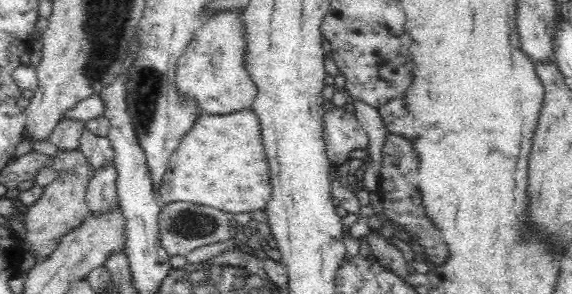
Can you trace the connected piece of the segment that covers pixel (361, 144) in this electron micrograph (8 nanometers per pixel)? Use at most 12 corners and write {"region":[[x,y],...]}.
{"region":[[354,113],[324,114],[323,140],[334,167],[369,139]]}

